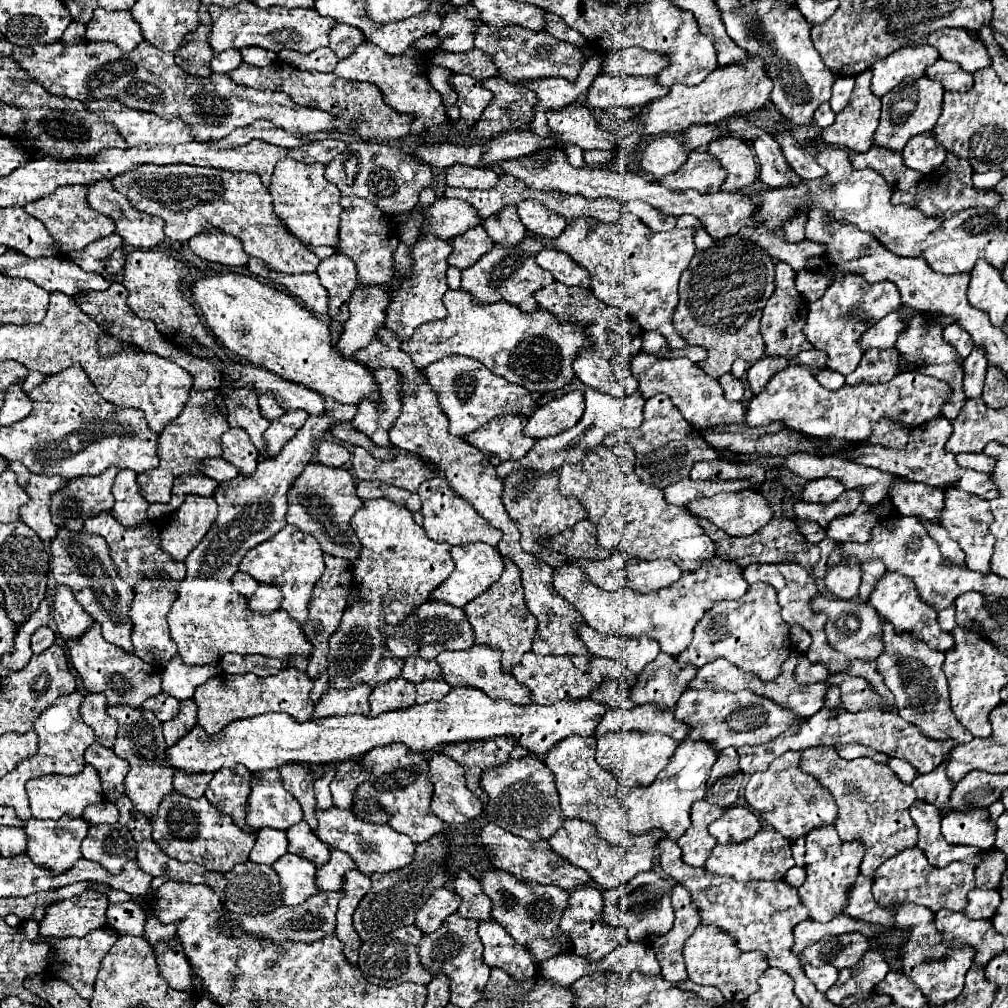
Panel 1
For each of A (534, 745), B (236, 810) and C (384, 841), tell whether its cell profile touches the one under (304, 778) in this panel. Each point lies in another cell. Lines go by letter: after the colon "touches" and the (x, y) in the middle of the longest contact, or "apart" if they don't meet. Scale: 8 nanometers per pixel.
A: touches (293, 762)
B: apart
C: touches (316, 820)

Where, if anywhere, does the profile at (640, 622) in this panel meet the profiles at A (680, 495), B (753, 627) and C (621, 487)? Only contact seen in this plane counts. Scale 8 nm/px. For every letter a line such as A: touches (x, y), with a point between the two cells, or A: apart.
A: apart
B: touches (705, 614)
C: touches (700, 567)

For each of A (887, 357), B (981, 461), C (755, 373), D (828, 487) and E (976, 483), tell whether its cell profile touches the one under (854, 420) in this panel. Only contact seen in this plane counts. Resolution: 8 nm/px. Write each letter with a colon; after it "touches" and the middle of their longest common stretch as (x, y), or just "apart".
A: touches (870, 383)
B: apart
C: touches (770, 379)
D: apart
E: touches (925, 422)

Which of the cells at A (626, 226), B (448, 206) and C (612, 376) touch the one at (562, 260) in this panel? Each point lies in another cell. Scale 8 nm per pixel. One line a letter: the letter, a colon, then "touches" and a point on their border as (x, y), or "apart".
A: touches (575, 263)
B: apart
C: touches (571, 286)

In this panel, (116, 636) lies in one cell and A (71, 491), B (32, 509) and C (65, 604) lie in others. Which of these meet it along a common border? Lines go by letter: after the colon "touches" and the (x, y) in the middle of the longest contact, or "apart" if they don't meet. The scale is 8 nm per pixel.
A: touches (68, 529)
B: touches (55, 535)
C: touches (75, 598)

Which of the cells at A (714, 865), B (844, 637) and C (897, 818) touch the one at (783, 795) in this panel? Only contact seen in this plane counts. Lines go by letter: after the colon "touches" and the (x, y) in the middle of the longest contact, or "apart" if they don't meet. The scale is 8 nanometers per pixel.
A: touches (779, 832)
B: apart
C: touches (826, 788)

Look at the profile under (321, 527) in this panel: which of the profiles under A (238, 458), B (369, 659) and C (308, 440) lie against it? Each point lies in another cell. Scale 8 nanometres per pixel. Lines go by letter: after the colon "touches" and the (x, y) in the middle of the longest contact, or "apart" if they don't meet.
A: apart
B: touches (355, 532)
C: touches (289, 488)

